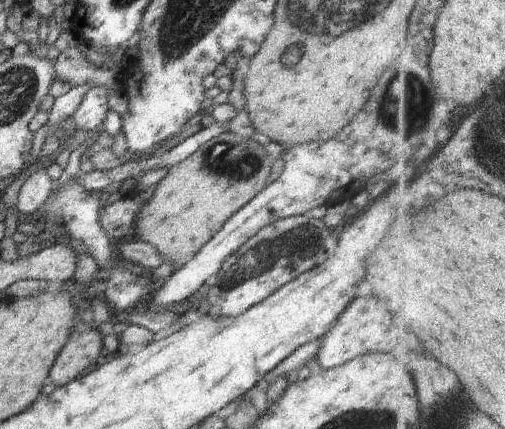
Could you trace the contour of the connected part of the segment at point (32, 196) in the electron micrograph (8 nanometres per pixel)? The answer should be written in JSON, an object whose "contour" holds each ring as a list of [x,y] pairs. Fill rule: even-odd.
{"contour":[[[37,169],[31,173],[19,190],[16,208],[20,214],[36,215],[38,209],[49,199],[54,190],[54,181],[51,180],[46,169]]]}

